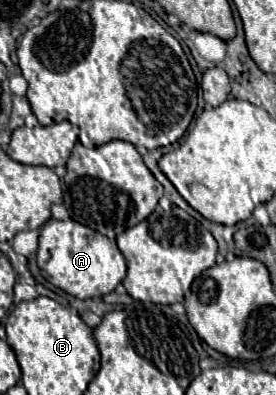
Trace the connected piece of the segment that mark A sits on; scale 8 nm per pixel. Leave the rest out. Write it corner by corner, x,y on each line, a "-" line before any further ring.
47,221
39,235
37,263
41,275
55,287
77,299
103,297
111,293
125,277
125,257
99,231
79,225
77,221

